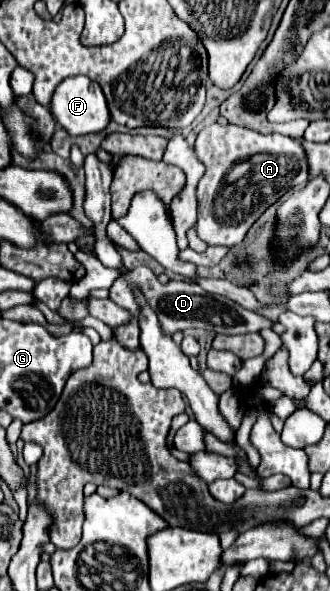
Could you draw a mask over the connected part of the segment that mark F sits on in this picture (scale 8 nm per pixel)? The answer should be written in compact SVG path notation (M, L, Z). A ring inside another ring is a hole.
M73 76L65 78L53 92L51 98L51 114L55 122L65 128L71 136L81 136L81 134L91 134L91 132L101 132L107 122L109 122L109 108L103 96L103 90L97 82L89 80L87 76Z

